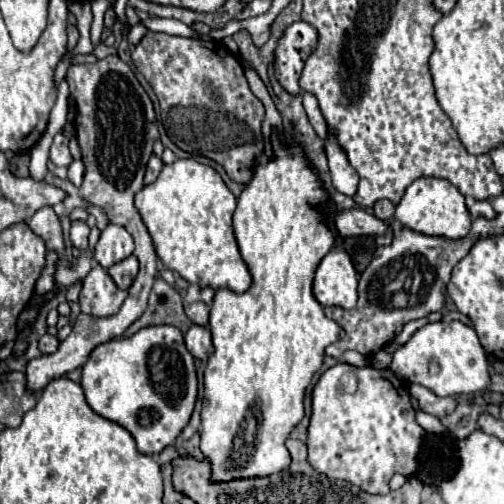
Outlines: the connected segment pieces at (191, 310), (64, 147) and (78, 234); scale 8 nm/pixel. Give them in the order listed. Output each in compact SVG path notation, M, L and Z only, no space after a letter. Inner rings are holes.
M195 302L189 308L185 306L185 314L197 324L197 326L207 326L209 322L209 306L203 302Z
M57 134L57 136L53 138L51 150L49 150L49 160L51 160L55 166L69 166L69 164L73 162L71 152L69 152L69 140L67 140L63 134Z
M73 222L71 224L71 242L77 250L85 250L85 246L89 246L87 236L89 236L89 228L85 222Z

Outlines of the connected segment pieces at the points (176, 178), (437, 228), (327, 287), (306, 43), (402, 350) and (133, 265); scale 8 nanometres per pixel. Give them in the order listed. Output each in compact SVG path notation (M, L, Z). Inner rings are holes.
M193 158L175 160L173 164L165 164L159 178L153 184L143 186L135 194L135 206L153 238L155 250L159 260L165 264L165 268L179 272L189 284L199 284L201 288L231 288L233 292L245 292L251 286L251 276L247 270L247 264L243 262L237 240L233 236L233 210L235 210L235 196L225 186L223 178L207 164L201 164Z
M417 178L411 186L407 186L401 202L395 208L395 218L405 228L411 228L415 232L447 238L463 238L467 236L471 226L463 194L449 180L443 178Z
M331 250L317 266L313 294L321 306L355 308L358 300L357 272L345 250Z
M307 22L291 24L279 38L275 50L275 76L285 90L299 94L299 74L313 50L317 48L317 28Z
M431 322L419 328L403 346L395 350L391 370L403 382L421 384L437 396L473 394L485 390L491 380L485 350L475 330L461 322Z
M129 256L129 258L113 264L107 272L109 272L109 276L113 278L113 282L121 290L127 290L133 284L135 276L137 276L137 258L135 256Z

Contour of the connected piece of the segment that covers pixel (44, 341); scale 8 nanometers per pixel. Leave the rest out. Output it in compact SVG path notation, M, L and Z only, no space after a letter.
M43 334L43 336L39 338L39 350L41 350L43 354L53 354L53 352L57 352L57 348L59 348L59 338L57 338L57 336Z

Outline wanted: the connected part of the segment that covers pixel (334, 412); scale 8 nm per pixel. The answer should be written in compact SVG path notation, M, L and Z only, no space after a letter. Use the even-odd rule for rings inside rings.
M339 362L321 374L311 392L311 420L307 430L309 464L317 472L325 474L327 478L347 480L365 490L367 494L387 494L389 480L393 474L411 476L421 468L419 454L421 454L421 442L425 442L425 430L415 420L415 410L411 406L407 388L397 388L391 382L391 378L393 374L389 370L379 370L371 364L355 368L345 362ZM349 372L359 378L359 386L353 394L349 394L343 386L343 378Z

